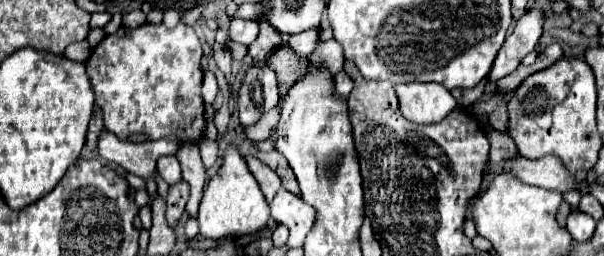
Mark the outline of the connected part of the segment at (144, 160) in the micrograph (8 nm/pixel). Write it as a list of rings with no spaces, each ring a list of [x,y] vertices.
[[[103,129],[99,135],[99,145],[97,153],[111,163],[121,165],[125,171],[131,171],[137,177],[153,177],[155,173],[155,163],[161,155],[175,155],[177,149],[183,143],[175,139],[173,135],[161,137],[153,143],[131,143],[131,141],[121,141],[117,135],[111,131]]]

